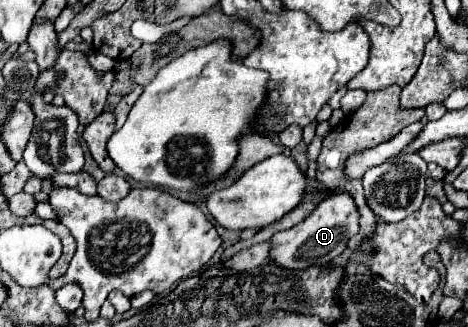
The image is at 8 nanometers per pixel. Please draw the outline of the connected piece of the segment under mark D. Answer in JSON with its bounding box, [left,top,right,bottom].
[271,194,359,270]

